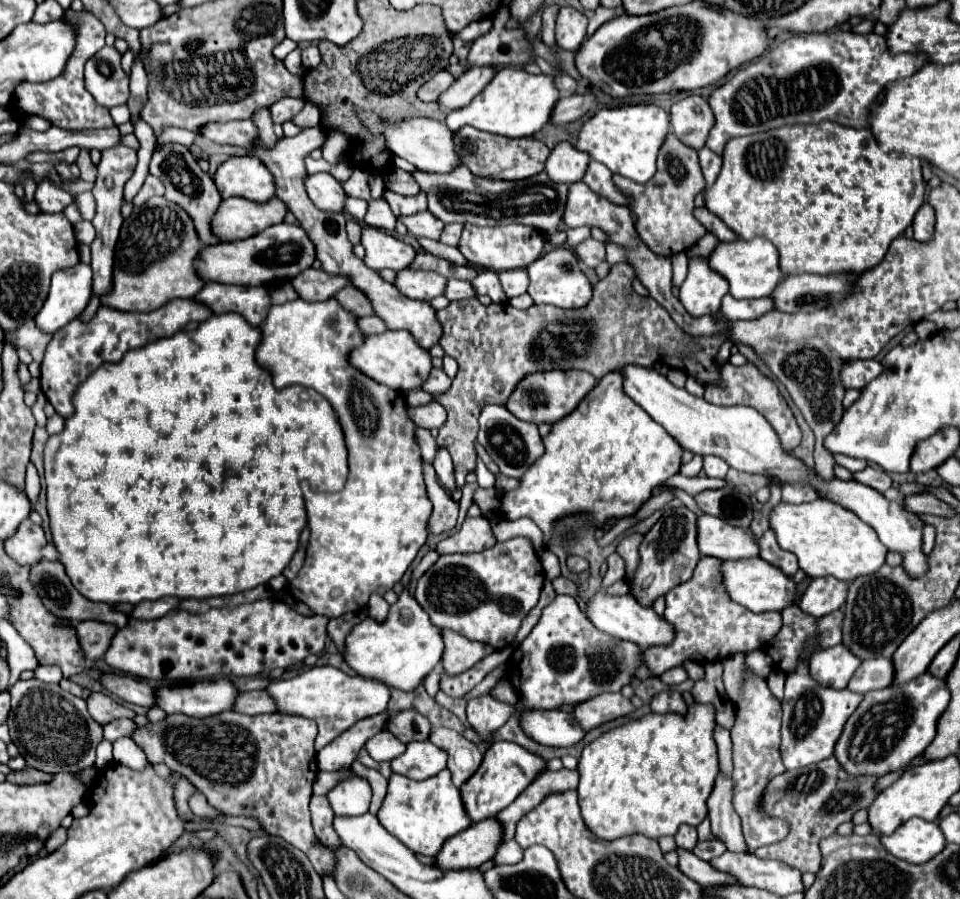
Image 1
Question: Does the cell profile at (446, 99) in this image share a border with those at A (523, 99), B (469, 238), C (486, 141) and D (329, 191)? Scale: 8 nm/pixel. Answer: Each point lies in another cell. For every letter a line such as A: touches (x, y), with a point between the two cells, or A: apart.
A: touches (475, 96)
B: apart
C: apart
D: apart

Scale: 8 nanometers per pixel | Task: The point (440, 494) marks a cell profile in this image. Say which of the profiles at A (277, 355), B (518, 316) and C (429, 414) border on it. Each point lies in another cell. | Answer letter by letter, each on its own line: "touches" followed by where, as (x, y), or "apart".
A: touches (427, 497)
B: touches (452, 498)
C: apart

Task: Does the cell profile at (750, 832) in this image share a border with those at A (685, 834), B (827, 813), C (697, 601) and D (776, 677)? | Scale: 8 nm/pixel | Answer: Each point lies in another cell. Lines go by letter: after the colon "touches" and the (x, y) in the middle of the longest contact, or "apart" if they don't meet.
A: apart
B: touches (773, 816)
C: touches (733, 654)
D: touches (771, 692)

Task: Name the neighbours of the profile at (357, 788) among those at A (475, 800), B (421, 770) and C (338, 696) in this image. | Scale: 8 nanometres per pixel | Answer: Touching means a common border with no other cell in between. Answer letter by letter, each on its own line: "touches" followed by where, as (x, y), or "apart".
A: apart
B: apart
C: apart

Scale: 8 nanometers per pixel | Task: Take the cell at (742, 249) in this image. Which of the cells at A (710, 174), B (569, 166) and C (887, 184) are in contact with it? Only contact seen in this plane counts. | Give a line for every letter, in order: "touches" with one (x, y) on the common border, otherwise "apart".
A: apart
B: apart
C: touches (772, 244)

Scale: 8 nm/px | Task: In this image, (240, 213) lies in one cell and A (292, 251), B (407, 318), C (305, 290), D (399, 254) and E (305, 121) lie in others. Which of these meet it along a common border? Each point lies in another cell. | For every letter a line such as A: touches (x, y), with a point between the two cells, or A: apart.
A: touches (253, 234)
B: touches (283, 201)
C: apart
D: apart
E: apart

